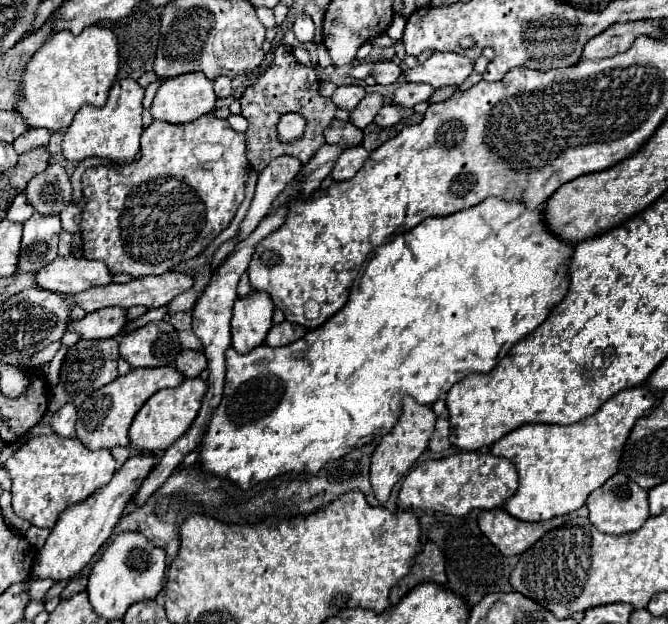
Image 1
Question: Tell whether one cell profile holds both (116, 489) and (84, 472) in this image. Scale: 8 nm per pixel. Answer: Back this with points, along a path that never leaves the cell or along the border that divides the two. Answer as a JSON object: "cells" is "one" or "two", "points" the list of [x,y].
{"cells":"two","points":[[57,520],[59,520],[67,508],[84,502],[87,498],[91,497],[93,492],[104,488],[111,481],[116,469],[119,467]]}

